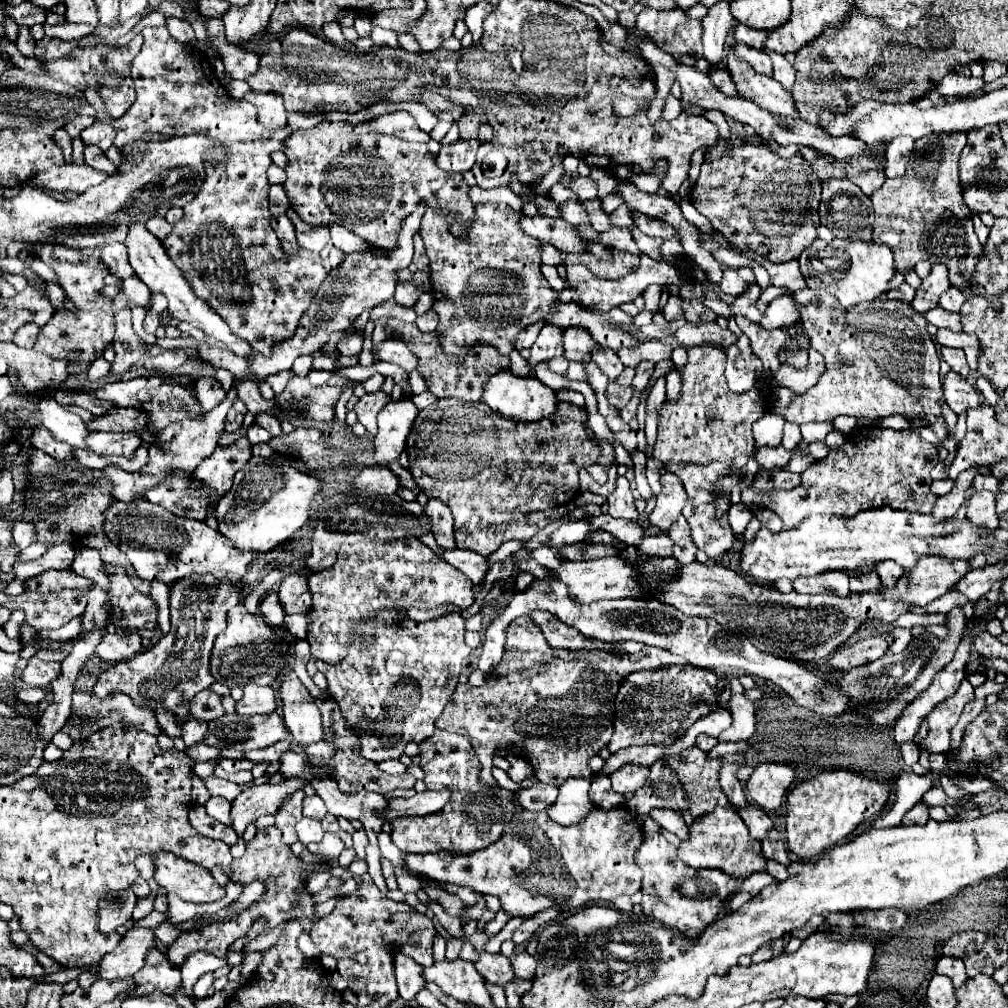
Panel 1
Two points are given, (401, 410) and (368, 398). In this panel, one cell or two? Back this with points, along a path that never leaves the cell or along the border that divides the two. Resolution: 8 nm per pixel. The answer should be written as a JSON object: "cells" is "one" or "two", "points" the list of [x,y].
{"cells":"two","points":[[374,436],[378,433],[377,417],[379,411],[382,411],[383,407],[386,407],[392,401]]}

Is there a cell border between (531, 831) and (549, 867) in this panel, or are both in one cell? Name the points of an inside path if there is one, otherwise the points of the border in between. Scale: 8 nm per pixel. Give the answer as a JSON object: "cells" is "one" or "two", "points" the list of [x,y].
{"cells":"one","points":[[546,848]]}

